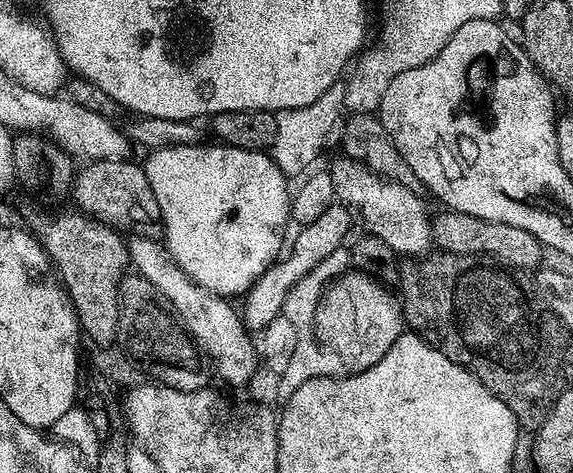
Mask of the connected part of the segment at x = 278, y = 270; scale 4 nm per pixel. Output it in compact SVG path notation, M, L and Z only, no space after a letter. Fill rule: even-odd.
M335 203L328 207L324 214L320 215L316 221L301 226L298 235L292 245L292 251L288 257L283 256L280 260L273 262L259 279L251 286L245 294L244 309L242 305L242 316L244 324L249 330L262 331L273 319L282 312L282 307L288 295L296 284L303 282L316 265L326 259L328 255L336 251L345 244L344 240L354 222L354 215L347 206Z

